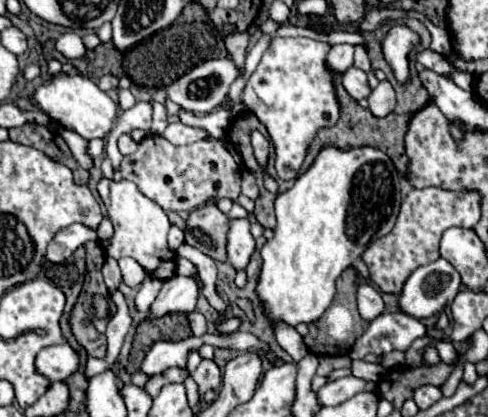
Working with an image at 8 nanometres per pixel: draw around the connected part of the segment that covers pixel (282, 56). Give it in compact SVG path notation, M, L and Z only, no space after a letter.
M275 37L243 91L243 103L259 117L271 135L275 145L275 169L281 179L297 177L317 129L331 127L339 119L331 71L325 65L327 51L327 43L309 37Z

